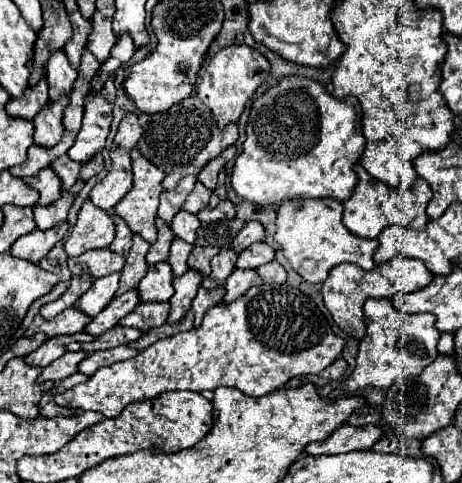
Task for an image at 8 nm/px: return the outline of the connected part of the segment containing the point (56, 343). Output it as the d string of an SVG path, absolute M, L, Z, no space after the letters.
M71 334L71 336L53 336L49 338L47 342L43 342L35 352L31 352L29 356L25 356L25 362L29 366L39 366L39 368L45 368L49 366L53 360L57 360L59 356L65 354L65 346L69 342L91 342L93 336L91 334Z

